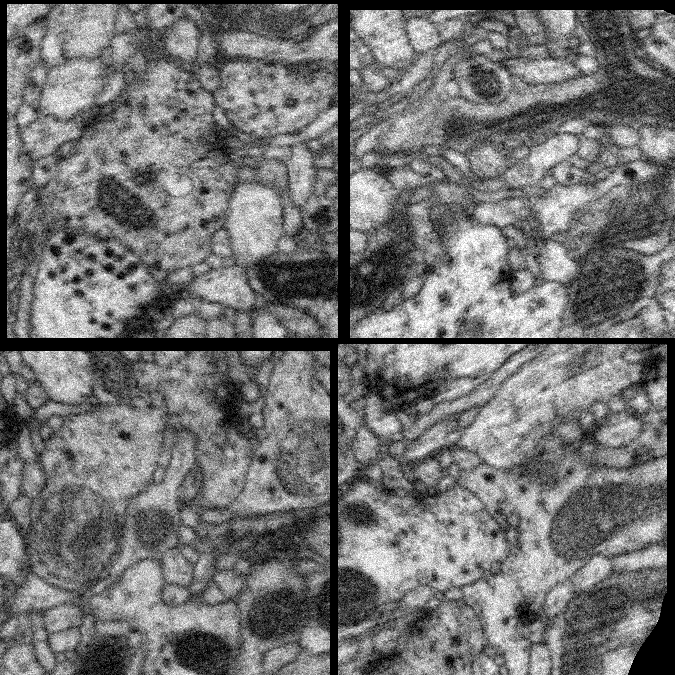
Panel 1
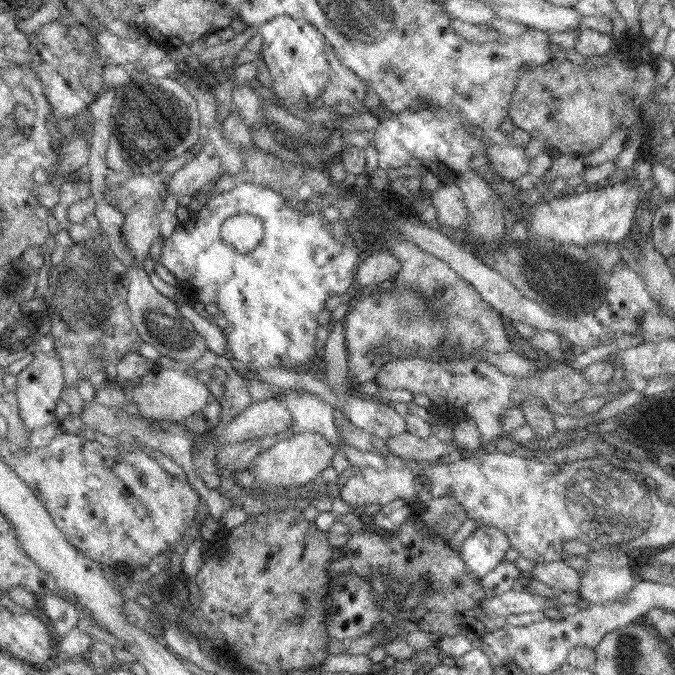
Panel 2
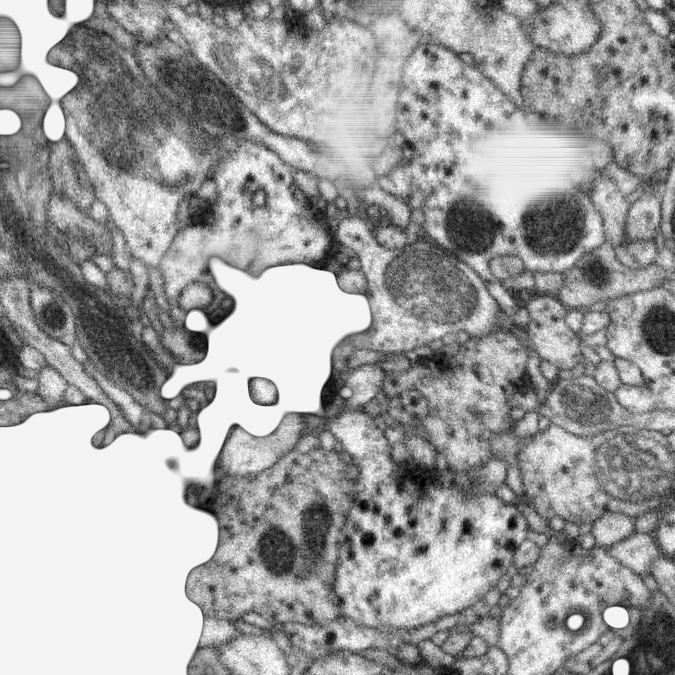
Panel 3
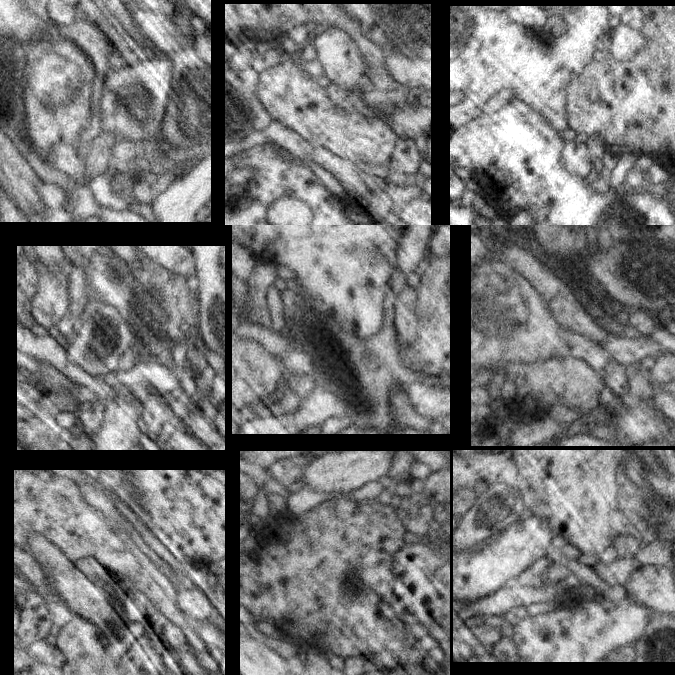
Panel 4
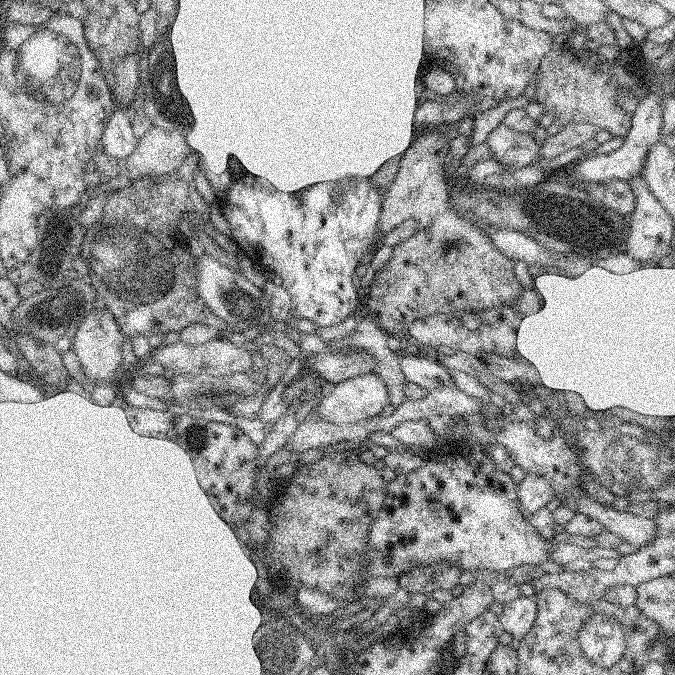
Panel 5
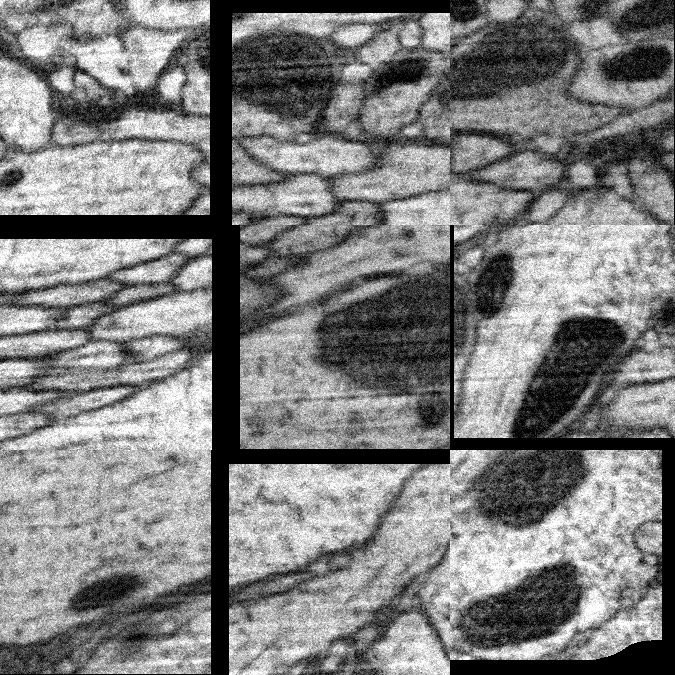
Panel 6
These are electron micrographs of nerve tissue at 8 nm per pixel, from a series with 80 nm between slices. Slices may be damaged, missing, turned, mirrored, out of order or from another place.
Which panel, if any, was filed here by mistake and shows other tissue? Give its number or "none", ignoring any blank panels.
6

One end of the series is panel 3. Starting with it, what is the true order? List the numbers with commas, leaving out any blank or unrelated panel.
3, 1, 4, 2, 5

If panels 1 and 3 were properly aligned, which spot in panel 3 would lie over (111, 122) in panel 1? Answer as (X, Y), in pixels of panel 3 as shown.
(251, 597)

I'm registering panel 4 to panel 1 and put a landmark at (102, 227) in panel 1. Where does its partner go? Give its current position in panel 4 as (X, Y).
(374, 589)

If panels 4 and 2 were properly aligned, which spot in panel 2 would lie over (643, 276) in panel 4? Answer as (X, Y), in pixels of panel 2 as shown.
(560, 294)

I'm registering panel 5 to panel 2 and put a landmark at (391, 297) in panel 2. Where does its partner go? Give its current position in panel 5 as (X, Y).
(404, 260)

